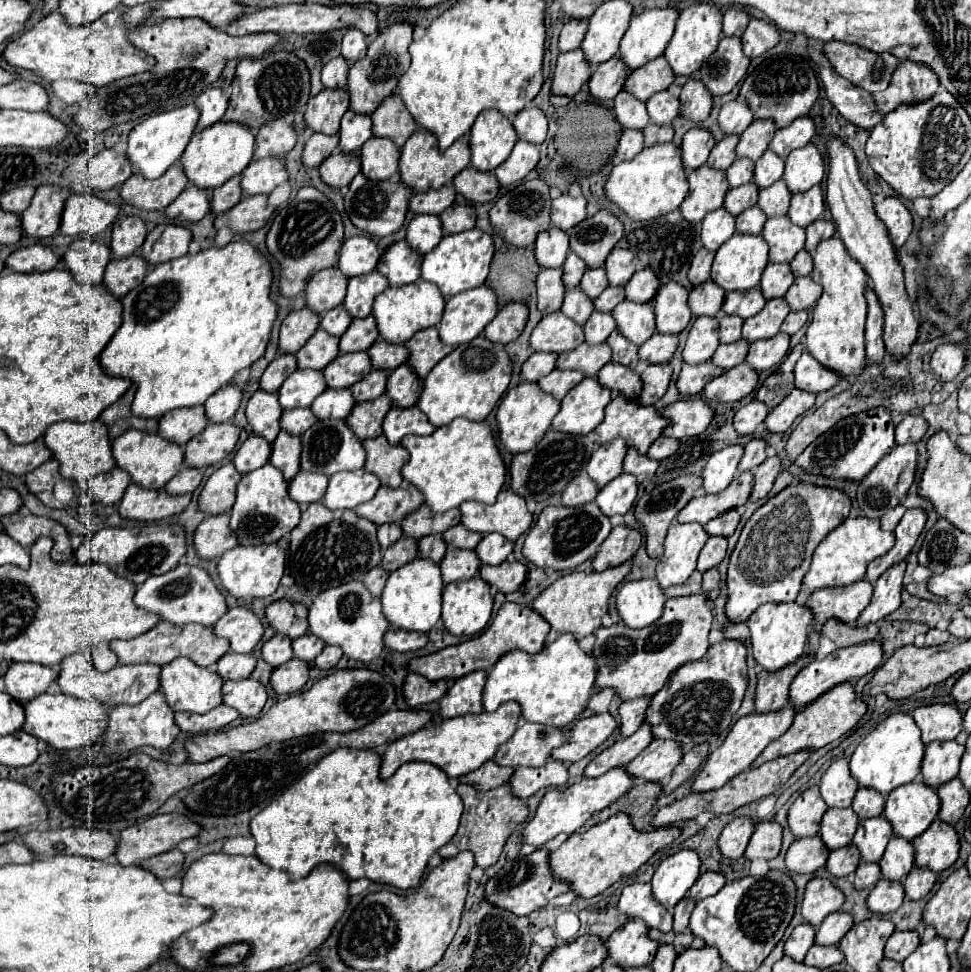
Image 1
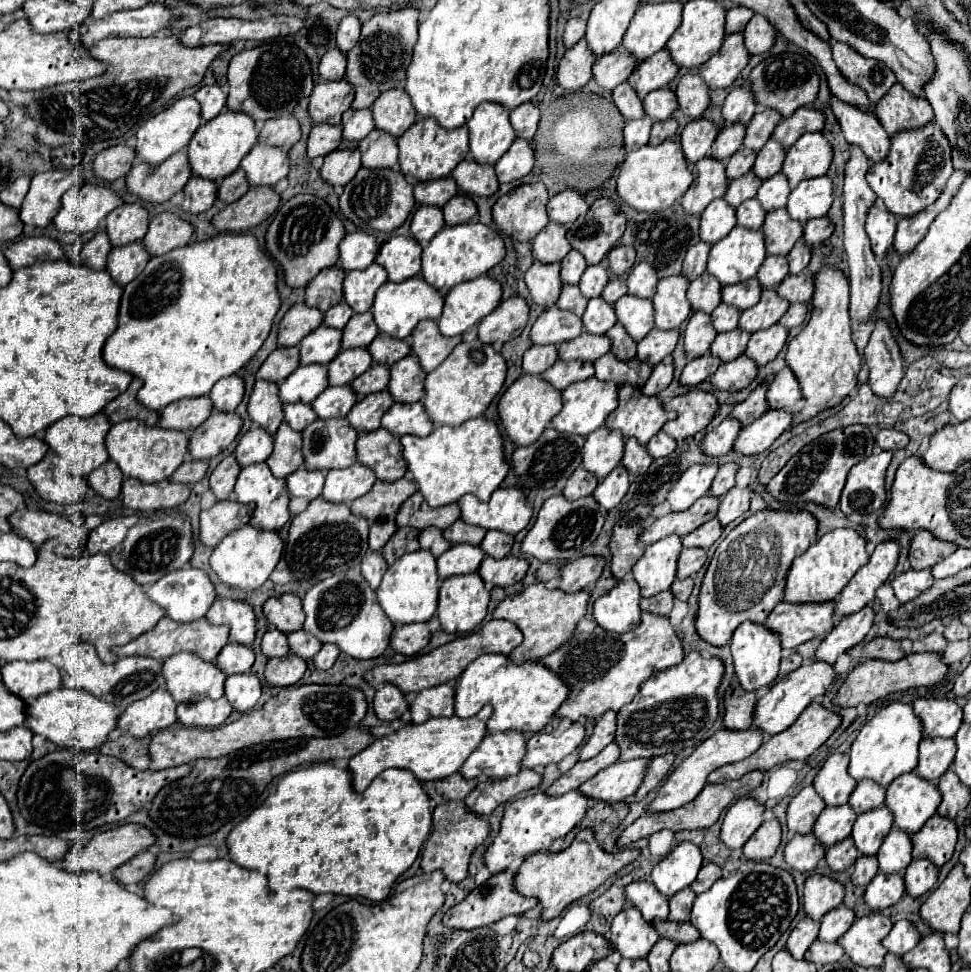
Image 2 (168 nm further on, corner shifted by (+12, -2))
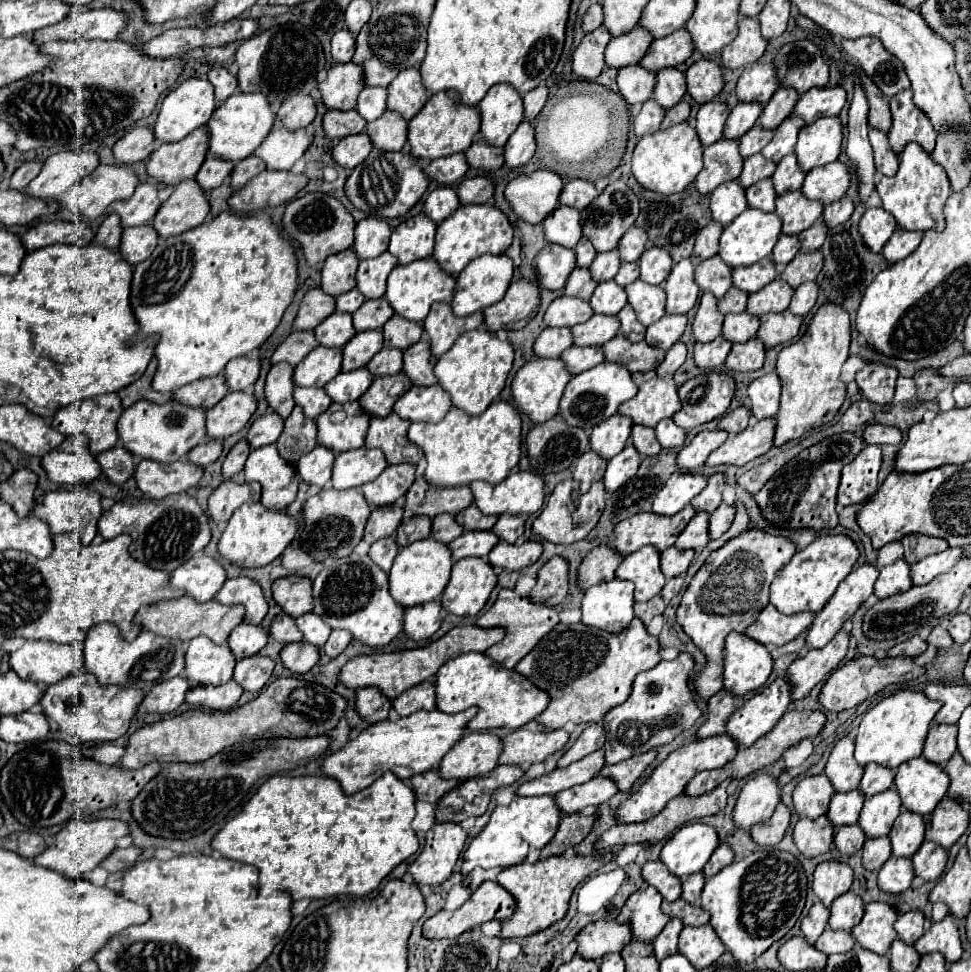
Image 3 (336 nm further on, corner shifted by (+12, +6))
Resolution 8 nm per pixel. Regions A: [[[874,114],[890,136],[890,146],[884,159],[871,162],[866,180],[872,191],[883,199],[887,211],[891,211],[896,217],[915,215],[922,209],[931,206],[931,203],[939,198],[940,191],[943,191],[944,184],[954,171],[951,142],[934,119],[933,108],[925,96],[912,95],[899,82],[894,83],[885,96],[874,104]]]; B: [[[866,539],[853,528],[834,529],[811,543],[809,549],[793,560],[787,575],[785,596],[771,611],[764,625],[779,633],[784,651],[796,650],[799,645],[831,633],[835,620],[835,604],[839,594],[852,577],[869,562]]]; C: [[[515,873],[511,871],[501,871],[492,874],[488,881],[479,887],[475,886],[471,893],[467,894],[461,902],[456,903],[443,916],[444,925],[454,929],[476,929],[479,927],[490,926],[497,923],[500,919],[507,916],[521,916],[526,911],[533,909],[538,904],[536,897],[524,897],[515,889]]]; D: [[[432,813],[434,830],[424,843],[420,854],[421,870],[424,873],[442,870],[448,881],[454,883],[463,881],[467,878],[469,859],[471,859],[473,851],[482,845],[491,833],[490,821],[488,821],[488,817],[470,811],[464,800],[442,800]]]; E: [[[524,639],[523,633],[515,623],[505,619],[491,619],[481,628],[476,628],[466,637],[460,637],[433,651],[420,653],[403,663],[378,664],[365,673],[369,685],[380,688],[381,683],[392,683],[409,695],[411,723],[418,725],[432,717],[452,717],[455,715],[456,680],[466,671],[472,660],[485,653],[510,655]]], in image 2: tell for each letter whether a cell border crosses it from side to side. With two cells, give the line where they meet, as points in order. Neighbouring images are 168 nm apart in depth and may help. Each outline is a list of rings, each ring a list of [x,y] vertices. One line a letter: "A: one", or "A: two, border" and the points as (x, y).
A: two, border (933, 119), (920, 126), (898, 130), (890, 136)
B: two, border (783, 600), (789, 602), (835, 600)
C: one
D: one
E: two, border (454, 683), (452, 681), (442, 682), (409, 695)

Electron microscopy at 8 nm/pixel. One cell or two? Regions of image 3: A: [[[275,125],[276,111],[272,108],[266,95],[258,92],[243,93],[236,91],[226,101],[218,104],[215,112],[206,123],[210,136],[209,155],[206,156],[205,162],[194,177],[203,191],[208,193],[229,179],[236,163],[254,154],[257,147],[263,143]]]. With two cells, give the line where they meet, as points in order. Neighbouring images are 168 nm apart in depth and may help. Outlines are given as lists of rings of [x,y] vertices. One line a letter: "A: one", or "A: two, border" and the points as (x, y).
A: two, border (209, 155), (231, 160), (235, 164)

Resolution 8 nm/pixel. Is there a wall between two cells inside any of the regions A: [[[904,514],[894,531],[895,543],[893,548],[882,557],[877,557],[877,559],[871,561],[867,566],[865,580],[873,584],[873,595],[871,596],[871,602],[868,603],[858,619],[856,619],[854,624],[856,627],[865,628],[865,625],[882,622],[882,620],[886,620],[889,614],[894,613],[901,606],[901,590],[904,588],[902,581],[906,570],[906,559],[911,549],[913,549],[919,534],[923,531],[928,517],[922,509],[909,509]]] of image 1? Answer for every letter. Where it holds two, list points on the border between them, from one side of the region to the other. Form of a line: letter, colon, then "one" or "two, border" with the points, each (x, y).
A: two, border (905, 561), (903, 560), (888, 568), (873, 584)

